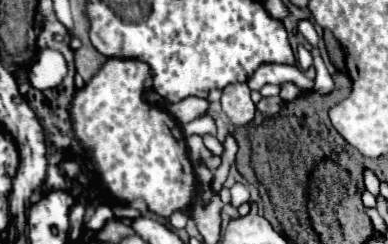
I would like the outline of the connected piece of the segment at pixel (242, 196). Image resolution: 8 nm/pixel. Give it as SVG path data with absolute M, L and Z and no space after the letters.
M236 183L234 187L232 187L232 205L242 205L242 203L246 203L250 199L250 193L248 193L248 189L246 189L246 185L242 185L242 183Z

